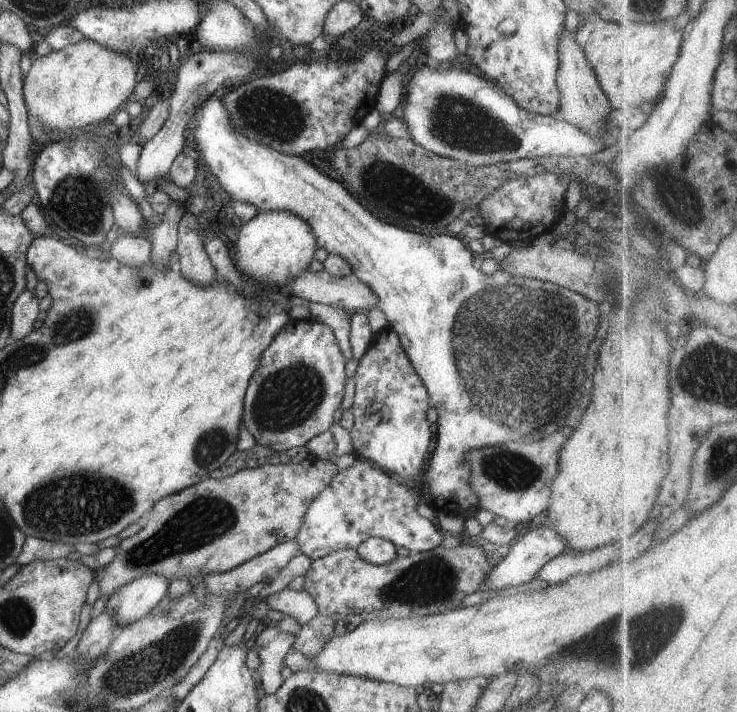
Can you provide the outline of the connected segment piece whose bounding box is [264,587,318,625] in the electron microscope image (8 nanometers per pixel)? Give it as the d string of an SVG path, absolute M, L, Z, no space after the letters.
M285 589L264 598L269 610L280 610L299 622L300 625L310 622L318 615L316 602L308 596L304 589L298 591Z

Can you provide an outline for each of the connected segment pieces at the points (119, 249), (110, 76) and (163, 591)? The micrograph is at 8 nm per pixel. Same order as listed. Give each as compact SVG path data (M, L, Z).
M116 231L110 238L110 257L130 268L142 268L151 258L151 242L145 235L132 236Z
M90 39L80 40L62 50L53 50L45 56L34 56L34 61L27 75L23 78L23 95L28 109L28 116L38 118L47 130L80 131L91 124L97 125L111 119L128 102L138 78L138 63L126 54L120 54L110 48L104 48Z
M142 576L116 590L107 600L106 614L124 628L154 611L168 595L168 580L162 576Z

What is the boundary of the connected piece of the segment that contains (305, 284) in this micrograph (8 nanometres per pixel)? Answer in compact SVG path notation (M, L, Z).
M306 268L288 284L296 301L314 302L344 309L354 316L365 314L378 306L372 288L350 273L344 278L330 276L326 270L312 272Z

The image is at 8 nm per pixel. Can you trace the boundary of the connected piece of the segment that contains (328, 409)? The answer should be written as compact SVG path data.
M291 319L274 336L268 350L262 354L260 366L254 372L244 398L242 426L250 432L258 446L284 452L289 448L300 448L306 442L330 429L335 423L334 412L343 400L344 384L347 380L344 365L347 360L336 342L331 328L312 319Z

